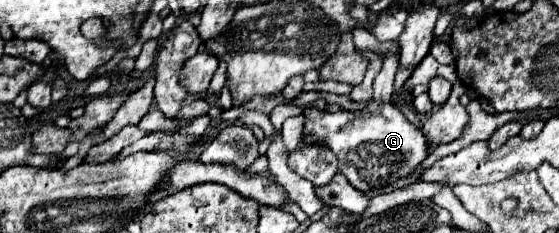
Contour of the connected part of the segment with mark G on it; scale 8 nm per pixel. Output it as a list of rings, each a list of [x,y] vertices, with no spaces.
[[[400,50],[386,52],[384,64],[380,74],[376,76],[376,88],[374,88],[374,102],[366,106],[364,112],[352,114],[352,112],[338,112],[338,114],[326,114],[317,108],[307,108],[306,126],[304,132],[312,134],[314,140],[324,140],[332,152],[336,152],[340,160],[340,172],[348,178],[348,182],[362,192],[378,192],[388,188],[400,178],[408,178],[416,166],[426,160],[428,156],[428,142],[426,136],[414,124],[410,124],[392,104],[392,84],[398,70],[398,56]]]

